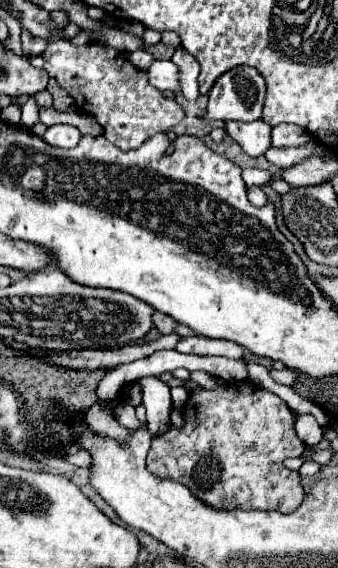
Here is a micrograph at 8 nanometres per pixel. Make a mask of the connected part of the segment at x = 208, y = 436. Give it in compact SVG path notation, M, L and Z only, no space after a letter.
M252 382L224 384L224 386L216 388L216 390L198 388L198 390L190 392L188 402L186 402L182 414L184 414L184 420L186 420L186 424L184 424L182 430L170 428L166 434L158 434L158 436L152 438L152 446L150 446L150 452L148 452L148 470L154 476L158 476L158 478L170 478L170 480L176 480L176 482L188 486L192 490L192 494L200 502L204 502L206 506L216 508L216 510L278 510L282 514L290 514L292 510L296 510L302 504L304 490L302 490L302 484L300 484L300 476L298 476L298 472L288 470L282 464L282 460L284 458L290 458L290 456L302 456L306 452L306 444L294 432L294 418L296 418L296 414L286 406L286 402L280 396L276 396L274 392L270 392L270 390L266 390L266 388L258 386L258 384L252 384Z

